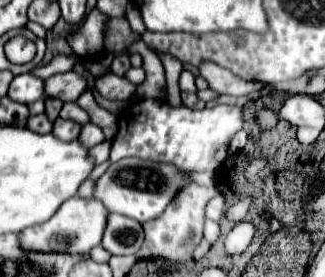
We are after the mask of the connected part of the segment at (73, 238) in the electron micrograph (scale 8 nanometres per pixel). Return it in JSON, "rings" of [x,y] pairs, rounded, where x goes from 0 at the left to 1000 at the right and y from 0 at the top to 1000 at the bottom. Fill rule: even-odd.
{"rings":[[[243,708],[212,715],[212,729],[200,729],[175,758],[175,773],[163,773],[163,787],[151,787],[132,809],[77,823],[65,838],[65,888],[77,888],[77,903],[182,903],[182,910],[268,917],[280,895],[311,881],[311,859],[329,816],[329,780],[335,780],[335,758],[298,715],[280,715],[280,722],[243,715]]]}

